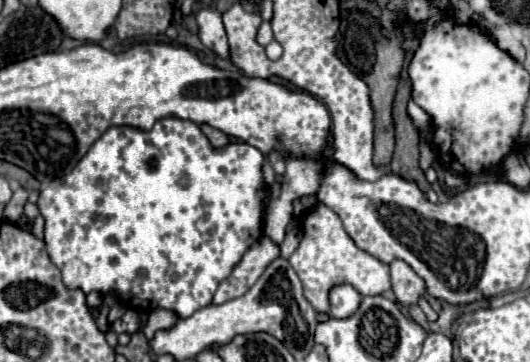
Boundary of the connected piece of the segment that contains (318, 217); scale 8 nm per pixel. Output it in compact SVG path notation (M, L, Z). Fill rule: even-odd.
M318 204L314 212L306 212L302 220L304 238L298 250L288 258L292 268L304 286L304 298L318 310L328 312L328 290L336 284L352 284L358 292L382 294L390 290L390 268L374 256L356 248L350 236L344 232L340 218L324 204Z

